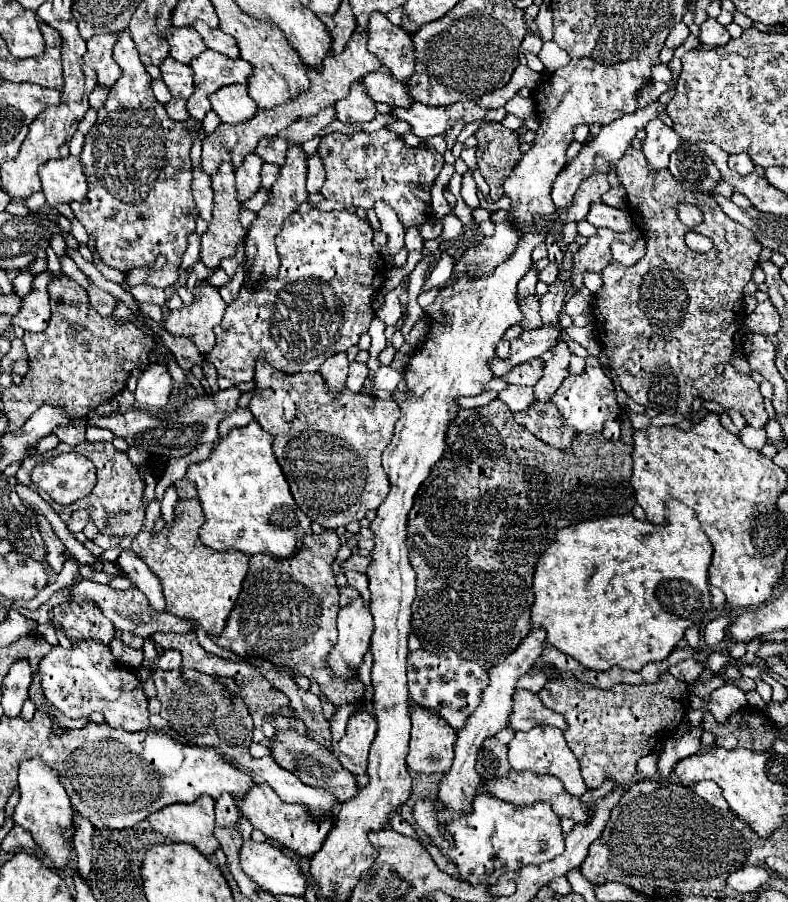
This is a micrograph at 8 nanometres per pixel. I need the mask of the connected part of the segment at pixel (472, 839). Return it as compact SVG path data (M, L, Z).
M478 794L474 798L474 812L448 822L448 830L454 834L454 846L450 846L438 832L436 822L436 798L418 800L414 806L414 818L430 840L448 856L460 870L460 874L472 884L496 884L500 874L520 870L528 864L540 864L552 860L564 852L564 836L558 814L546 802L534 802L530 806L514 806L498 800L490 794Z

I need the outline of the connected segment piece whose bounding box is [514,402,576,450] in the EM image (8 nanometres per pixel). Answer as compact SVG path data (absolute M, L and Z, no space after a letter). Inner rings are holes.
M534 402L530 408L514 412L514 418L536 438L560 450L566 450L576 434L574 430L568 430L568 426L564 426L560 410L556 410L552 402Z

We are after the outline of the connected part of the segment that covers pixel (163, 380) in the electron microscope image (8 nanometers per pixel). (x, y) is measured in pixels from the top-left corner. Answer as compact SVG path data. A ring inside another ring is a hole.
M148 364L138 376L134 398L142 406L164 408L172 390L172 378L164 364Z

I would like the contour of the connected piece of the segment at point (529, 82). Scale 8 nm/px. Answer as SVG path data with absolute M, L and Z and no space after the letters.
M518 66L518 68L514 70L510 82L508 82L502 90L496 90L496 100L484 96L484 98L480 98L480 106L488 108L488 110L490 110L490 108L500 108L500 106L504 106L518 90L522 90L522 88L526 88L526 86L532 90L532 88L536 88L540 82L542 82L542 74L532 72L528 66Z

